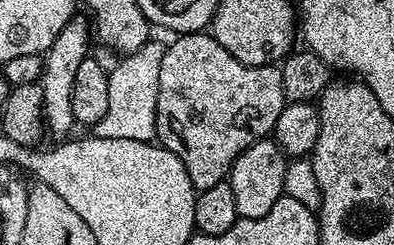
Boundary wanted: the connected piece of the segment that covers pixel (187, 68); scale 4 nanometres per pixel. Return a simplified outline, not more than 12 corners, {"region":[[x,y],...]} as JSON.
{"region":[[181,33],[159,68],[157,134],[197,193],[272,136],[280,66]]}

